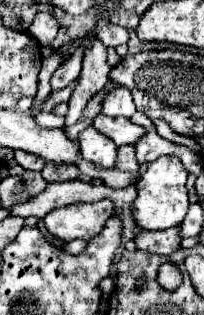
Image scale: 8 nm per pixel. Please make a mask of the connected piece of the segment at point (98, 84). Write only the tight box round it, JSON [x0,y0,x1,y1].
[66,40,112,126]

